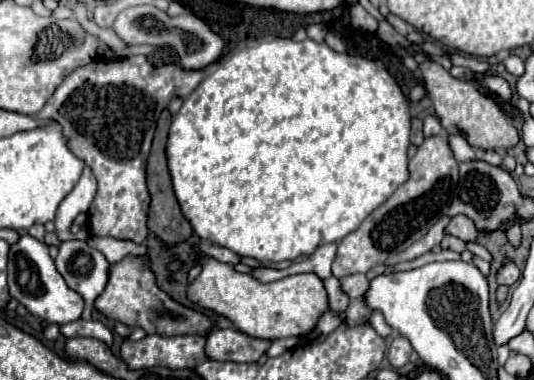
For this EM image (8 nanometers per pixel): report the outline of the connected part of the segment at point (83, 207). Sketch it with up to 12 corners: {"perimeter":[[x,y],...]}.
{"perimeter":[[92,169],[80,181],[58,205],[54,223],[60,241],[72,237],[70,227],[90,209],[96,195]]}

